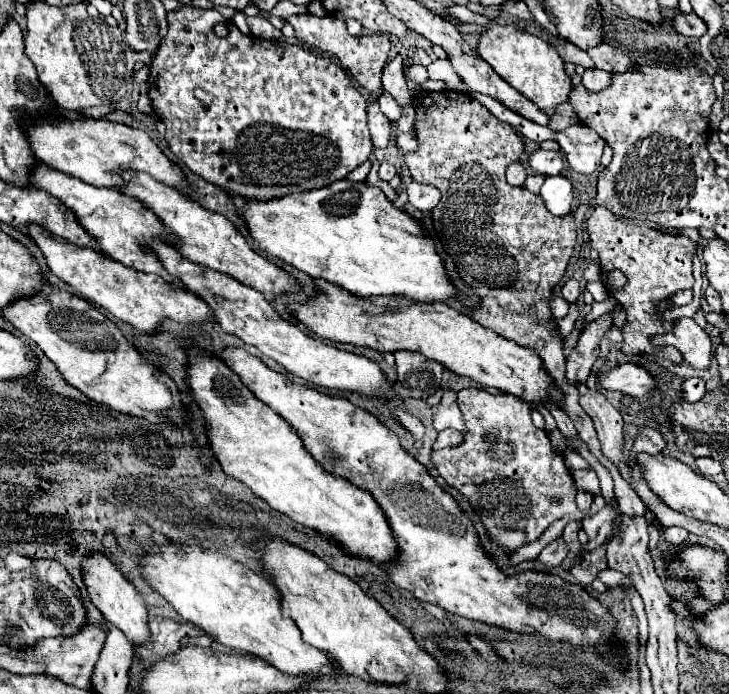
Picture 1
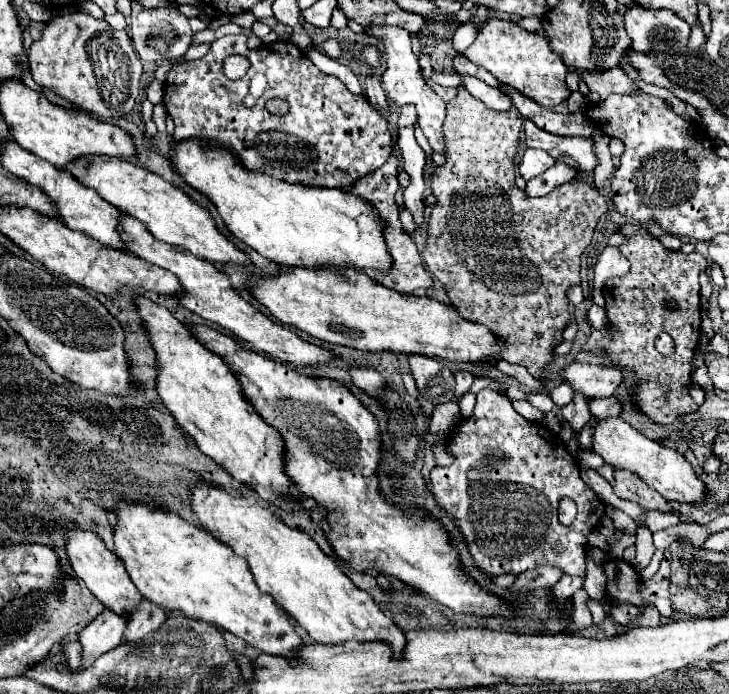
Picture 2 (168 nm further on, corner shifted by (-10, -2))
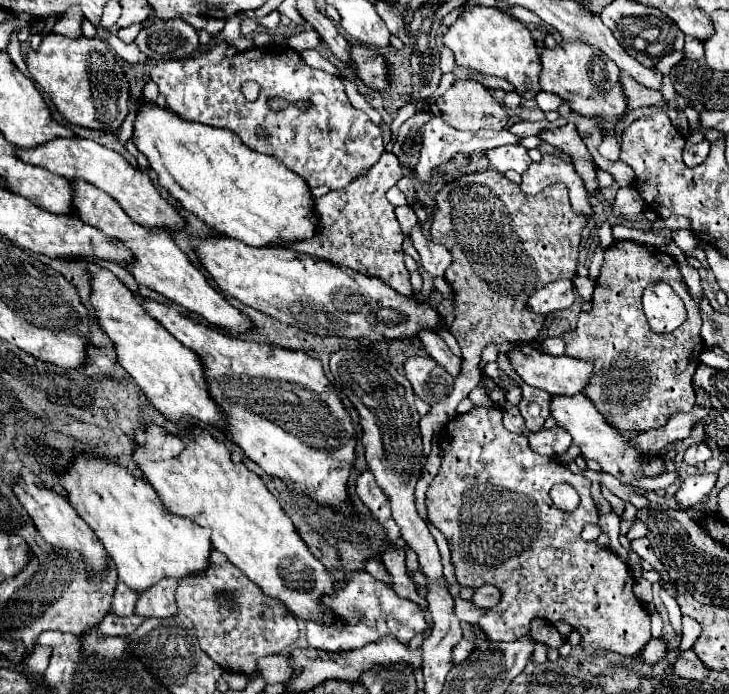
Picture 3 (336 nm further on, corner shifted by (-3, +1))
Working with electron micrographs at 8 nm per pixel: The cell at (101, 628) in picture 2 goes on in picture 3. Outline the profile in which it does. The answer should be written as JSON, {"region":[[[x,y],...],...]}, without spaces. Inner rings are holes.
{"region":[[[125,583],[117,585],[115,597],[113,597],[113,607],[111,611],[117,615],[131,615],[135,611],[135,603],[137,603],[137,593],[131,591],[129,587],[125,587]]]}

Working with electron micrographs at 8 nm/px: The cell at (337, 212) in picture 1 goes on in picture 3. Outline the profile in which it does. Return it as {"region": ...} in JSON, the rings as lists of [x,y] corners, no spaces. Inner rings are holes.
{"region":[[[135,93],[131,99],[137,105],[137,117],[133,123],[133,143],[147,157],[151,169],[159,177],[159,185],[167,189],[187,211],[195,213],[211,229],[235,237],[247,245],[285,245],[297,239],[309,239],[315,235],[317,217],[313,215],[313,199],[307,183],[287,169],[273,155],[265,155],[245,147],[245,143],[229,129],[217,129],[177,117],[171,109],[163,109],[155,103],[147,103],[145,97]]]}

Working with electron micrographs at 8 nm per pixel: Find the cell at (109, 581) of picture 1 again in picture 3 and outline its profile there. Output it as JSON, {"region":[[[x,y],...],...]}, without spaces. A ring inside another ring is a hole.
{"region":[[[23,479],[13,483],[13,493],[19,499],[19,503],[29,511],[29,517],[35,525],[35,529],[39,531],[39,535],[61,549],[77,549],[85,555],[85,559],[89,559],[89,563],[93,563],[93,567],[101,567],[101,563],[105,563],[105,549],[101,547],[99,539],[93,535],[91,527],[77,515],[77,511],[69,505],[69,501],[55,493],[53,489],[35,485],[35,483],[25,483]]]}

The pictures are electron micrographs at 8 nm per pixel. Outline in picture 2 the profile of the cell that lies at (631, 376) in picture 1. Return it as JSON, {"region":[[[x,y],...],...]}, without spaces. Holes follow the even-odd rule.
{"region":[[[572,362],[564,370],[564,380],[568,380],[576,392],[586,394],[588,398],[606,398],[612,396],[620,384],[624,384],[624,374],[618,366]]]}

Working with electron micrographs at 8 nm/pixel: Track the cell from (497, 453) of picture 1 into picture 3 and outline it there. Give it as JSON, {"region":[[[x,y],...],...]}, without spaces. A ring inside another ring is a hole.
{"region":[[[473,407],[469,413],[451,419],[441,437],[441,451],[441,469],[427,491],[429,519],[449,541],[459,585],[479,589],[489,583],[501,591],[501,603],[479,619],[479,629],[491,641],[517,641],[529,633],[533,619],[545,619],[551,625],[567,621],[581,635],[581,647],[589,657],[603,653],[637,657],[651,639],[651,621],[633,593],[633,575],[611,549],[599,547],[597,541],[581,539],[587,523],[599,523],[599,513],[589,495],[591,481],[583,475],[573,475],[557,459],[533,455],[527,437],[505,429],[499,407]],[[555,483],[569,483],[581,495],[575,511],[565,513],[553,505],[549,489]]]}

